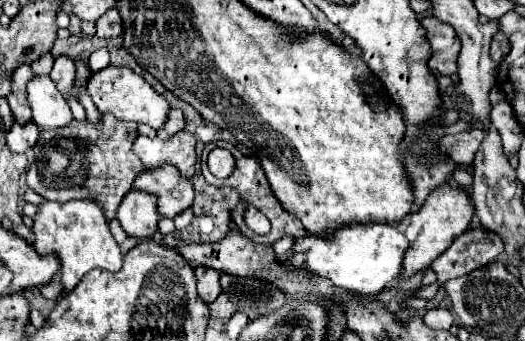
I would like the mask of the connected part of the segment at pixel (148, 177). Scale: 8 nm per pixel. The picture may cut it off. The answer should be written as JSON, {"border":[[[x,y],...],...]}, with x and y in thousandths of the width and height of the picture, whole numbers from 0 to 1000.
{"border":[[[326,481],[299,493],[299,504],[276,499],[272,516],[257,528],[257,551],[291,569],[299,581],[299,622],[314,639],[333,639],[368,598],[364,528],[349,528]]]}

